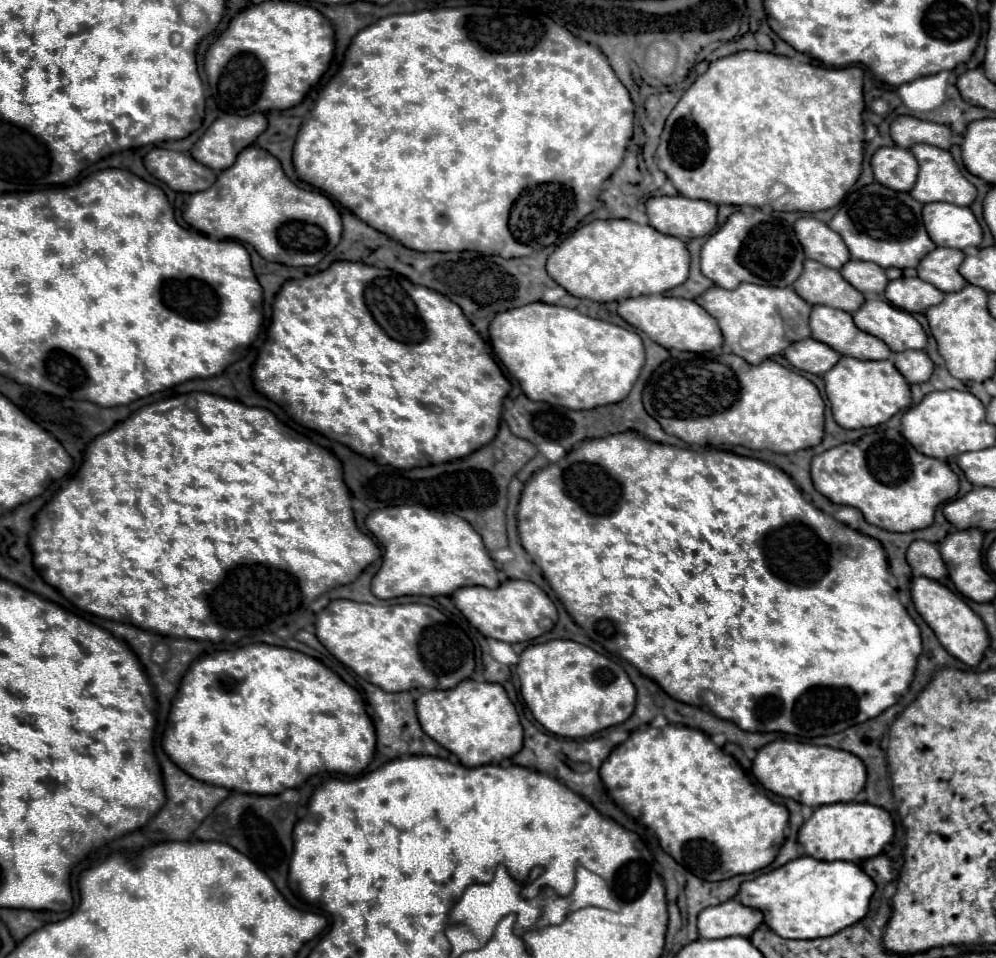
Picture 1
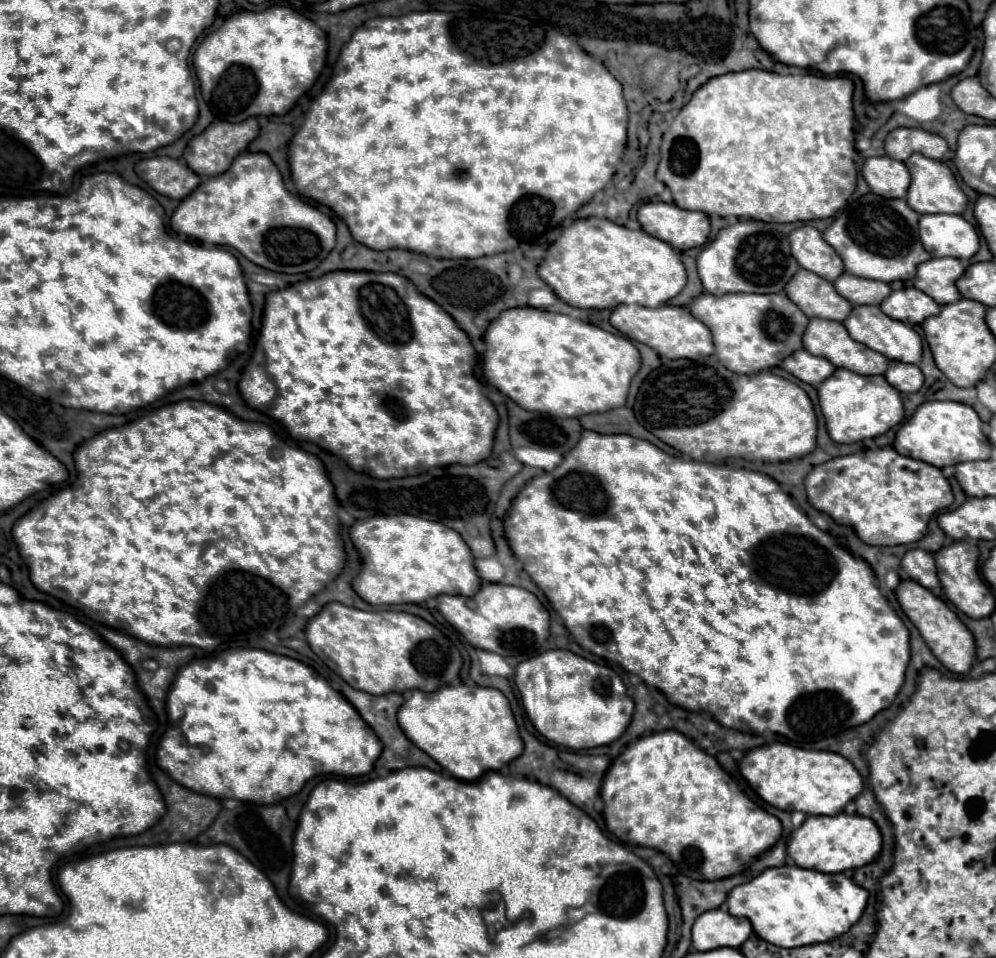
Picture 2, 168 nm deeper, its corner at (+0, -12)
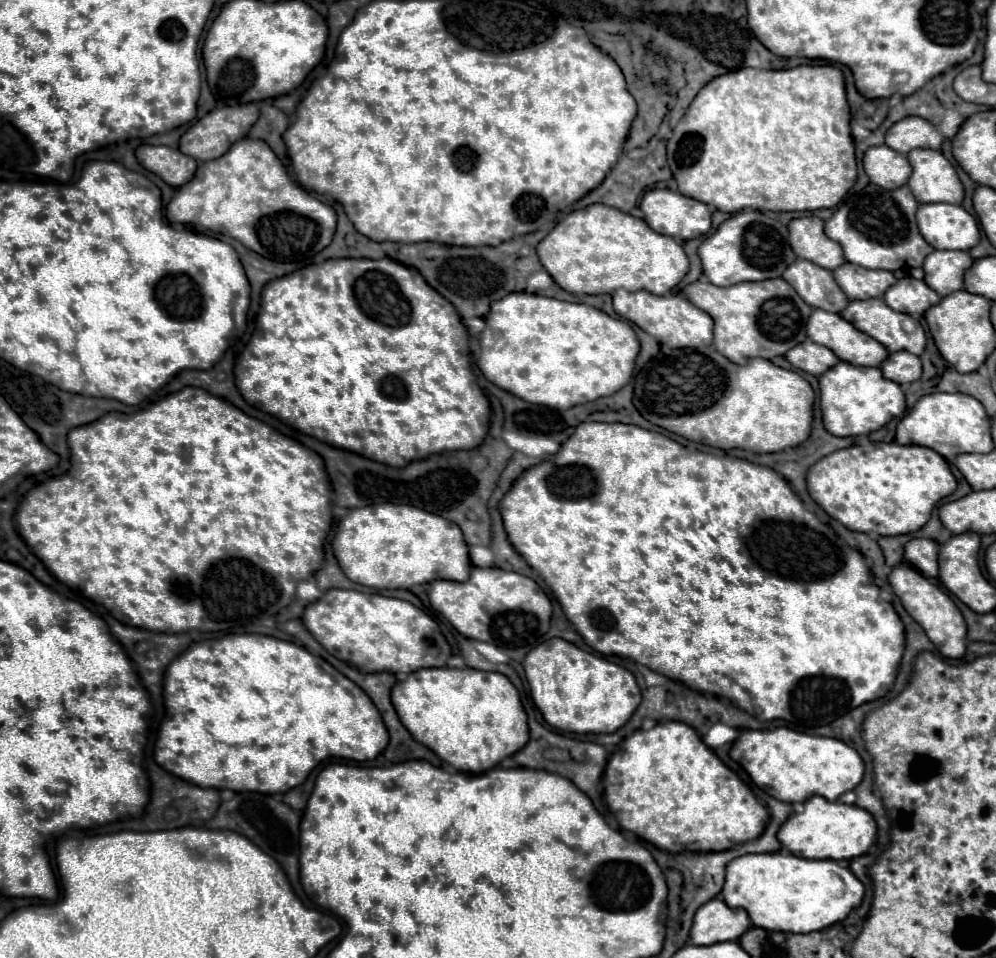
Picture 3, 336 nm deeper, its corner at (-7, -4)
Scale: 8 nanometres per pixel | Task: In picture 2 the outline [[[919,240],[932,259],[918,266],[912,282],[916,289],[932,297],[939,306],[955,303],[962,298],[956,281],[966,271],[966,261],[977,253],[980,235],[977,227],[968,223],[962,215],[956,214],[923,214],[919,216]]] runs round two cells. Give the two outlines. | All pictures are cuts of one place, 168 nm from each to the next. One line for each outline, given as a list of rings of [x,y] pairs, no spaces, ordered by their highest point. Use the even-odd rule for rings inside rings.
[[[920,215],[918,230],[919,240],[931,258],[956,257],[966,262],[980,247],[977,227],[962,215]]]
[[[956,257],[932,258],[918,266],[912,282],[939,306],[948,305],[962,298],[956,281],[965,271],[965,261]]]

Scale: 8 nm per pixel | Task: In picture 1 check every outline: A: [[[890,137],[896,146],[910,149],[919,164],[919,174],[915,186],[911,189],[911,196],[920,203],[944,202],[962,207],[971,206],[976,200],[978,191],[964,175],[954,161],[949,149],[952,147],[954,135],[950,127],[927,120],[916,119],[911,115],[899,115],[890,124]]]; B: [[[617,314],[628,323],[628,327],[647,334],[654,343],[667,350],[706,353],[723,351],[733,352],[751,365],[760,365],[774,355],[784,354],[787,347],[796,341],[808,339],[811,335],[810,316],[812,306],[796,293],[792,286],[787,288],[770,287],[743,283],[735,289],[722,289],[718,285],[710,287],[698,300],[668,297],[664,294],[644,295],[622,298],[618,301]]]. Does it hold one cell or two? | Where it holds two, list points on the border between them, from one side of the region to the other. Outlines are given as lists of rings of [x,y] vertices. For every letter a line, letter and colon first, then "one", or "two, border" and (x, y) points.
A: two, border (909, 148), (913, 144), (924, 142), (948, 150)
B: two, border (698, 300), (716, 320), (724, 346)

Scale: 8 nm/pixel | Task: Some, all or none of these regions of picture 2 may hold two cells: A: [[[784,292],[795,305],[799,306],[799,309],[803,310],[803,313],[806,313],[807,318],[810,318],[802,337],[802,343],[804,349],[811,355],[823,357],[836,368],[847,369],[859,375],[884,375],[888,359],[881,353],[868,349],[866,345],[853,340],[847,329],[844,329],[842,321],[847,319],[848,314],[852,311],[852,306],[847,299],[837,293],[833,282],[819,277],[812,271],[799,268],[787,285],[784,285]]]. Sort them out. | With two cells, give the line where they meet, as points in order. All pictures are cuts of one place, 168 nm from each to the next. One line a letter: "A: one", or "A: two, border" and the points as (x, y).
A: two, border (810, 318), (827, 318), (841, 322)

